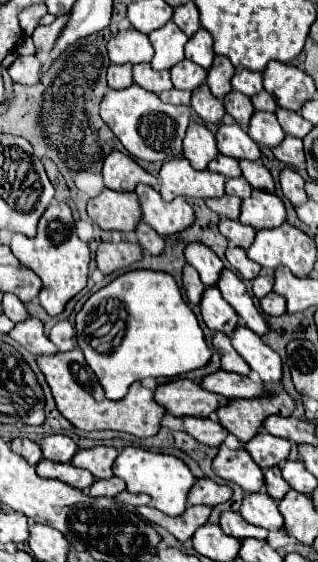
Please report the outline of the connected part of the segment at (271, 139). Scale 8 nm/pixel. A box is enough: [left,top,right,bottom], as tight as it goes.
[248,111,284,147]

